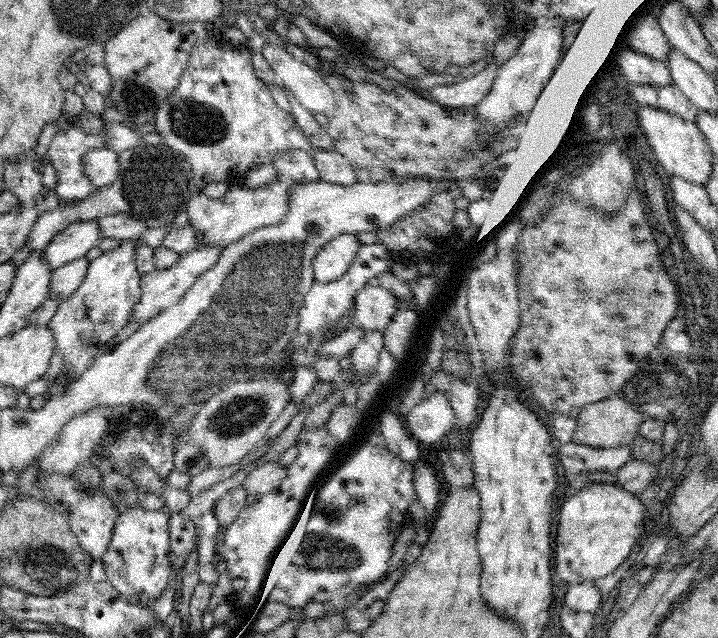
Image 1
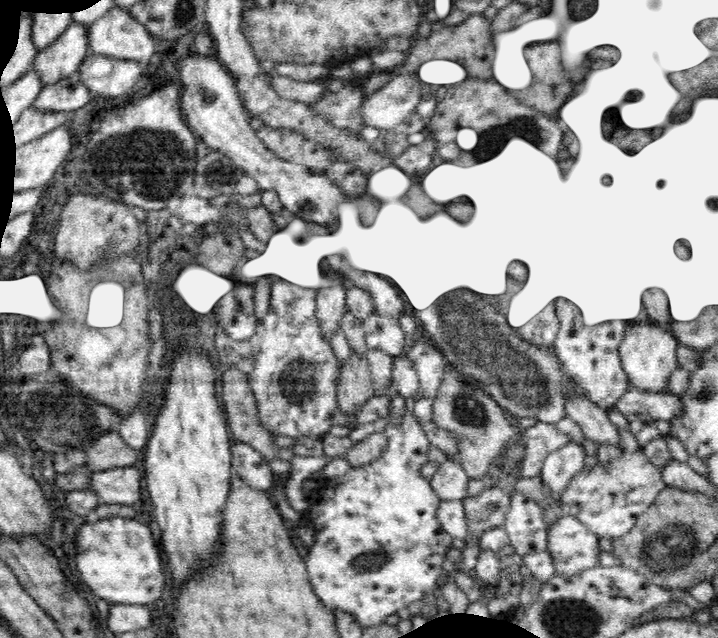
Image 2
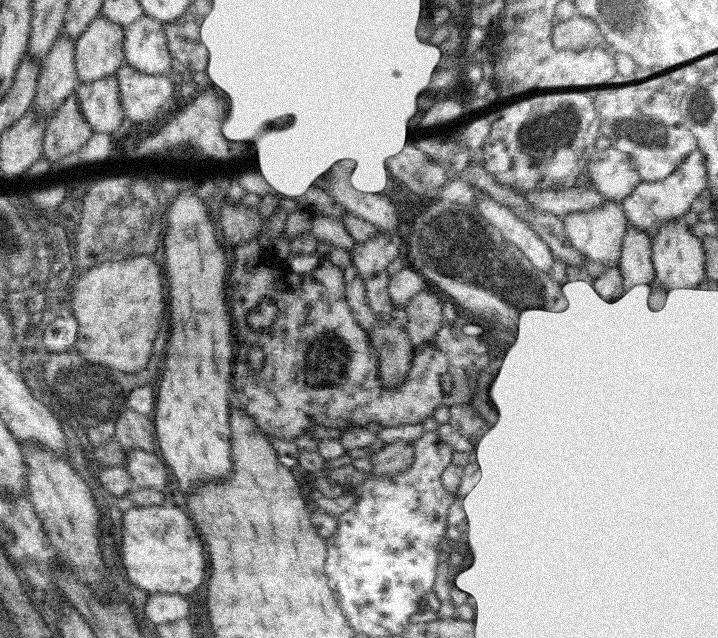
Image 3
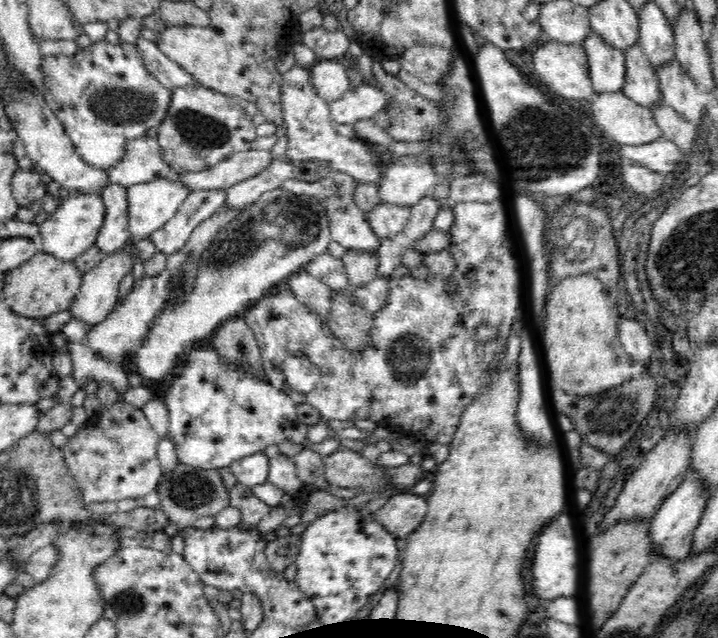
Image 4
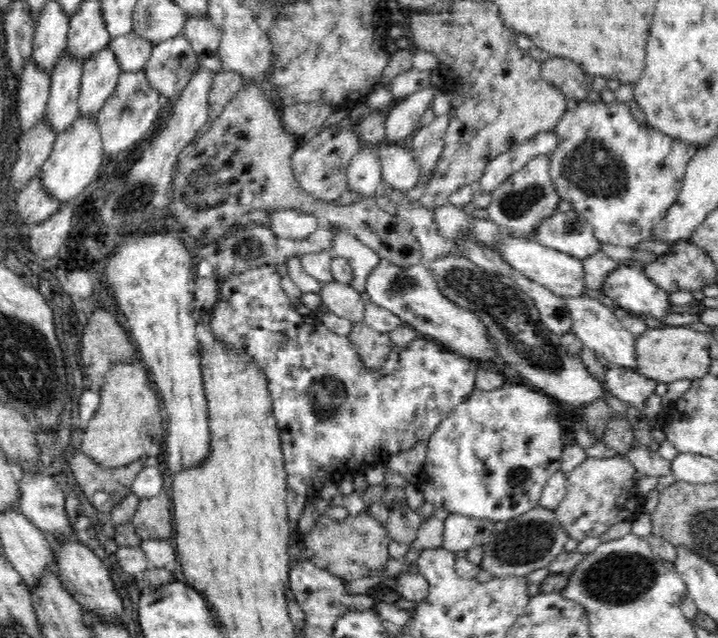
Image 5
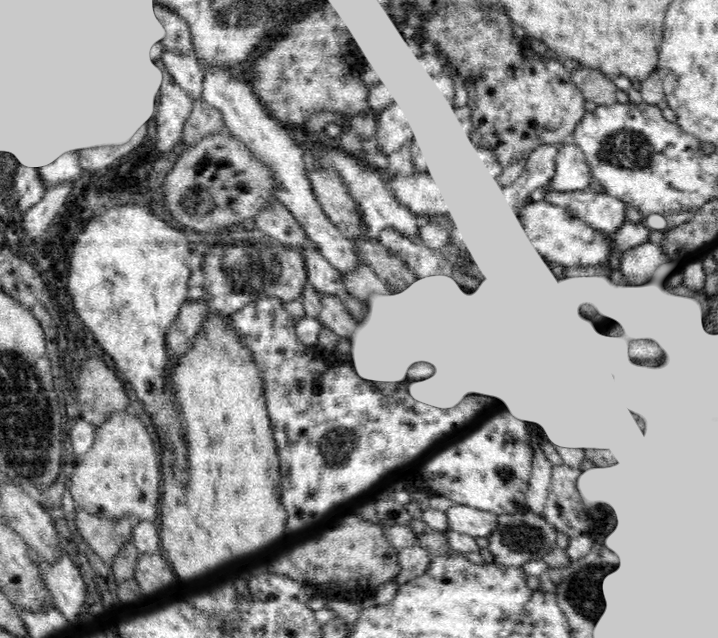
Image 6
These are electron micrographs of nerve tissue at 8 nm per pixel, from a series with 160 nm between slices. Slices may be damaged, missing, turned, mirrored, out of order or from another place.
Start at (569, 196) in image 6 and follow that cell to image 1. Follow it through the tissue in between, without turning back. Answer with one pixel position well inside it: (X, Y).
(102, 167)

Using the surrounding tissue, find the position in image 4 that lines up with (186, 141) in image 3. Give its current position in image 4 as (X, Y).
(524, 102)

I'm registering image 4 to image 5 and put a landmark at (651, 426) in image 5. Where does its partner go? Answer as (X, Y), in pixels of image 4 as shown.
(78, 370)

